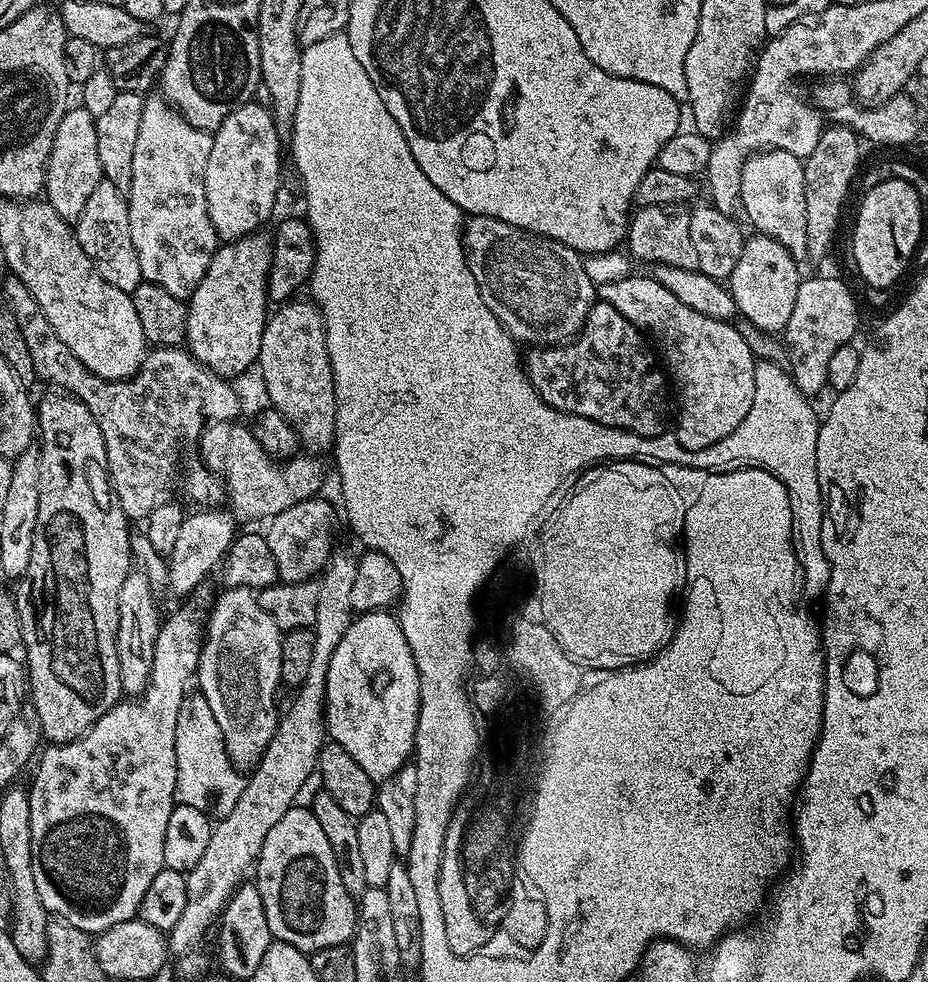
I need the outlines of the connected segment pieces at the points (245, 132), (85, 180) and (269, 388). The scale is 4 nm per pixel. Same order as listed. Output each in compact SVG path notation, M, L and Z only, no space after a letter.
M256 103L243 104L215 129L210 159L206 162L206 206L217 237L224 242L263 229L276 208L276 195L280 192L282 137L276 133L271 111L263 103Z
M83 106L69 107L62 122L58 122L58 130L54 134L54 150L50 154L48 173L44 179L43 195L46 202L63 220L75 222L82 214L94 186L98 186L103 179L102 162L98 162L96 117Z
M293 298L279 305L279 307L269 315L268 325L264 328L264 333L262 334L262 346L260 347L258 367L262 374L262 378L265 379L266 391L269 395L271 407L277 408L277 410L290 422L290 426L294 426L299 447L303 449L305 453L320 454L323 453L323 448L331 449L336 438L336 395L334 394L334 374L330 370L330 354L328 353L328 347L326 346L326 330L324 329L324 319L322 318L320 309L316 307L311 299L300 299L301 298Z

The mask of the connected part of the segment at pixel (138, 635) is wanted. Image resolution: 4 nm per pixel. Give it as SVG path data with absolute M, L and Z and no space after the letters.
M133 570L118 590L118 670L120 691L124 694L139 694L150 682L154 666L154 642L162 627L162 615L156 609L158 597L151 593L150 582L144 572Z

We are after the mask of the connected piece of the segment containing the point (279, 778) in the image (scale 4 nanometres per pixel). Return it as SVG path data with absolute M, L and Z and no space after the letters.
M333 551L328 563L318 576L318 614L314 614L311 629L314 634L314 662L306 673L306 682L302 682L292 700L292 709L279 717L274 738L264 748L260 760L251 769L245 779L242 798L238 806L230 810L226 817L215 821L210 843L206 845L206 854L186 873L186 907L182 909L182 918L166 933L169 953L179 958L187 952L197 951L208 930L213 929L228 903L229 897L240 887L244 876L249 875L262 850L262 842L270 829L282 819L282 814L297 803L302 786L310 774L317 771L320 747L326 743L326 725L324 722L324 695L326 694L326 670L338 642L351 626L354 613L350 606L350 590L356 569L357 557L348 552Z

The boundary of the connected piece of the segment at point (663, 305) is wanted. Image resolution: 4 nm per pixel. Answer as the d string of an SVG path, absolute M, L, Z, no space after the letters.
M629 274L618 282L599 285L598 296L603 303L614 306L622 318L640 329L658 349L674 385L675 399L676 396L680 399L680 417L677 420L675 417L674 435L686 452L714 446L714 442L722 442L722 438L738 430L754 402L757 359L742 334L738 334L735 323L690 310L690 306L674 298L651 275Z

